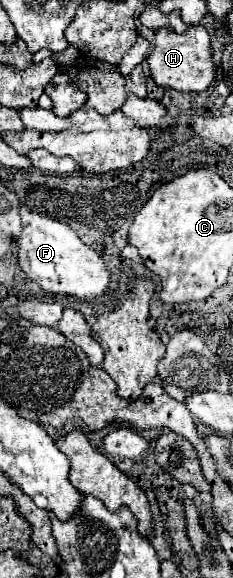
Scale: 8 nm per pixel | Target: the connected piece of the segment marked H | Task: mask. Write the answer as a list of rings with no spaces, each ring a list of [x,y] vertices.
[[[190,26],[184,34],[160,28],[154,32],[154,46],[148,56],[150,76],[158,86],[174,88],[180,92],[202,92],[216,80],[216,68],[210,54],[210,34],[204,26]]]

